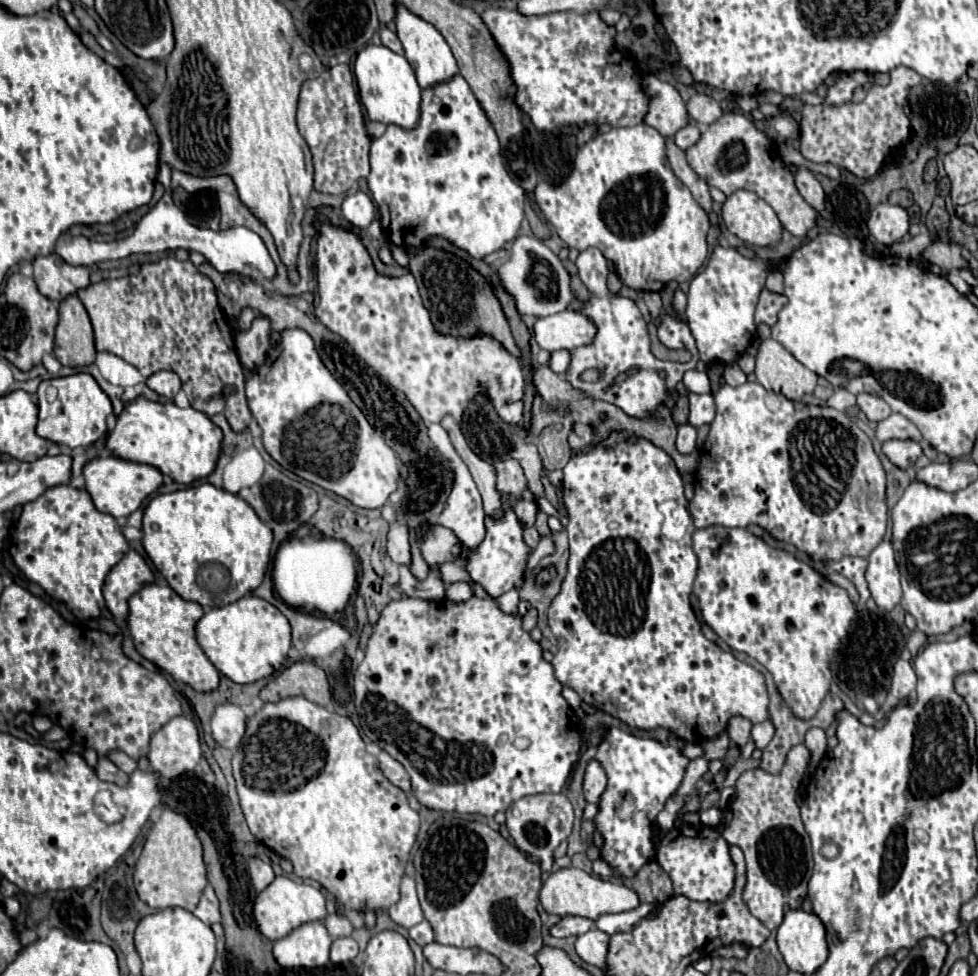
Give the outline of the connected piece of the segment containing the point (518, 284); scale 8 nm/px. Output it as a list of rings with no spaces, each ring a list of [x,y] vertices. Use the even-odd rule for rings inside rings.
[[[517,237],[511,247],[511,257],[497,269],[503,287],[515,297],[517,311],[521,315],[547,317],[561,313],[573,301],[573,293],[569,287],[569,273],[561,265],[559,257],[551,253],[551,249],[537,237]]]

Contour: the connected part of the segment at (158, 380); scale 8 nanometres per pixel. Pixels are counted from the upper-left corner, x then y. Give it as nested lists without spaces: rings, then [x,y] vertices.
[[[157,371],[151,377],[147,377],[145,385],[149,389],[153,389],[159,395],[165,395],[167,399],[173,399],[177,395],[177,391],[181,389],[181,381],[173,371]]]

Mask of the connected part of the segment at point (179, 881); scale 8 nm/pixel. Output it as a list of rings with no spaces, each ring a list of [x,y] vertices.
[[[165,809],[159,821],[153,823],[141,857],[135,865],[133,883],[137,895],[153,909],[183,907],[187,911],[195,911],[199,897],[207,885],[207,867],[203,861],[201,841],[183,813]]]

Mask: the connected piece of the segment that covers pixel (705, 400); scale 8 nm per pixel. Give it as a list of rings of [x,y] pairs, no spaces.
[[[689,393],[689,425],[701,427],[705,423],[711,423],[713,417],[715,417],[713,395],[711,393],[705,393],[705,395]]]

